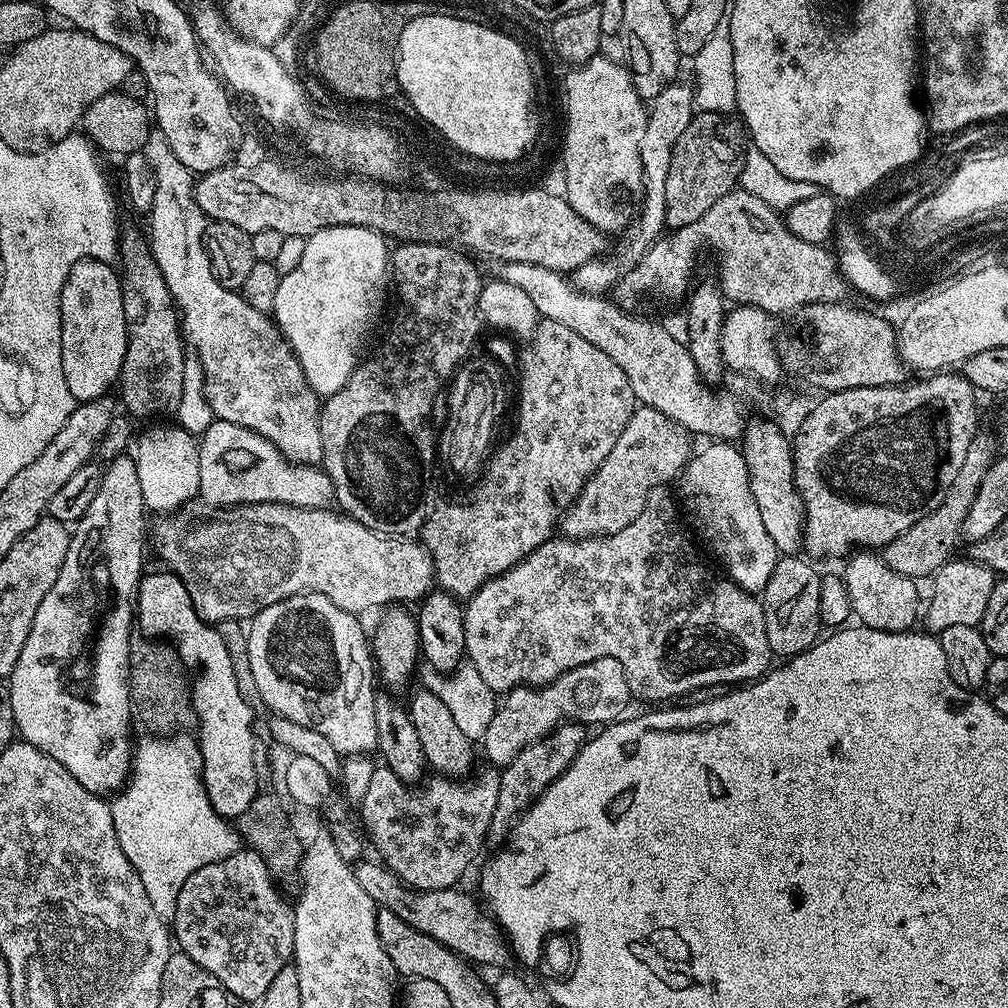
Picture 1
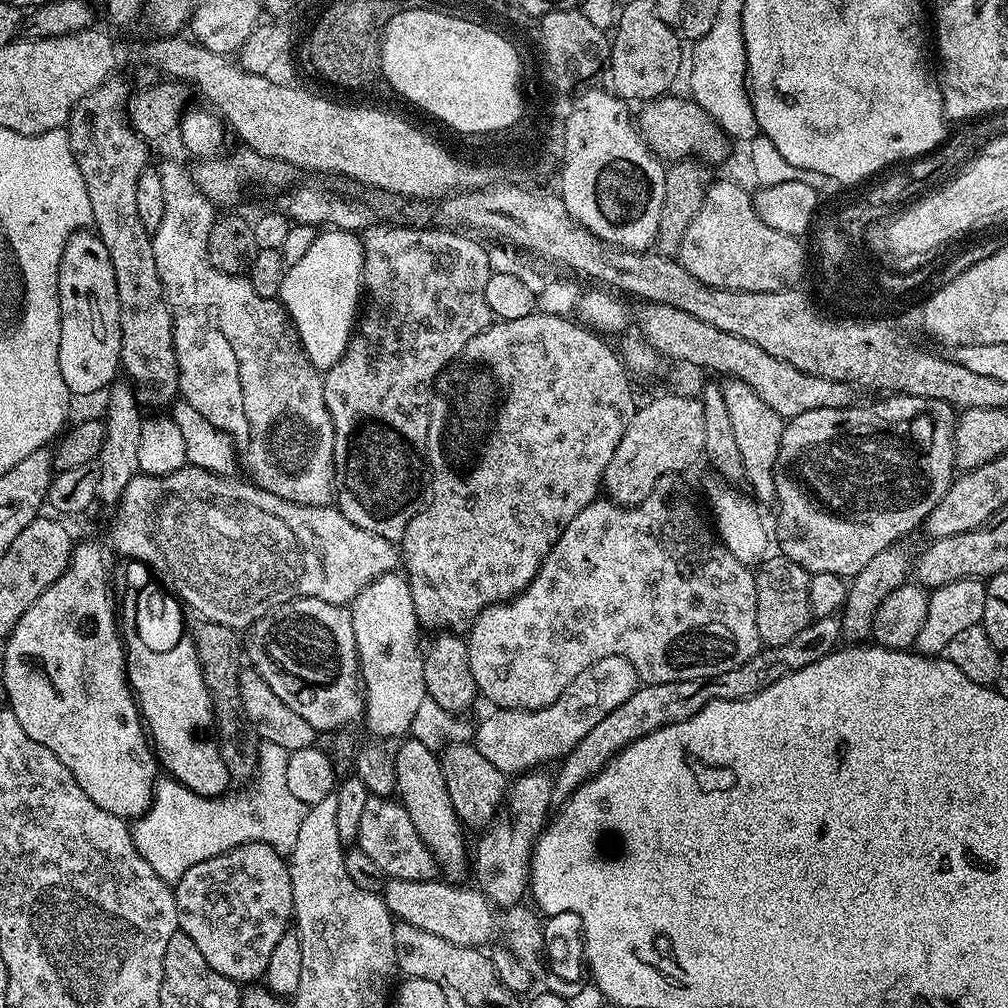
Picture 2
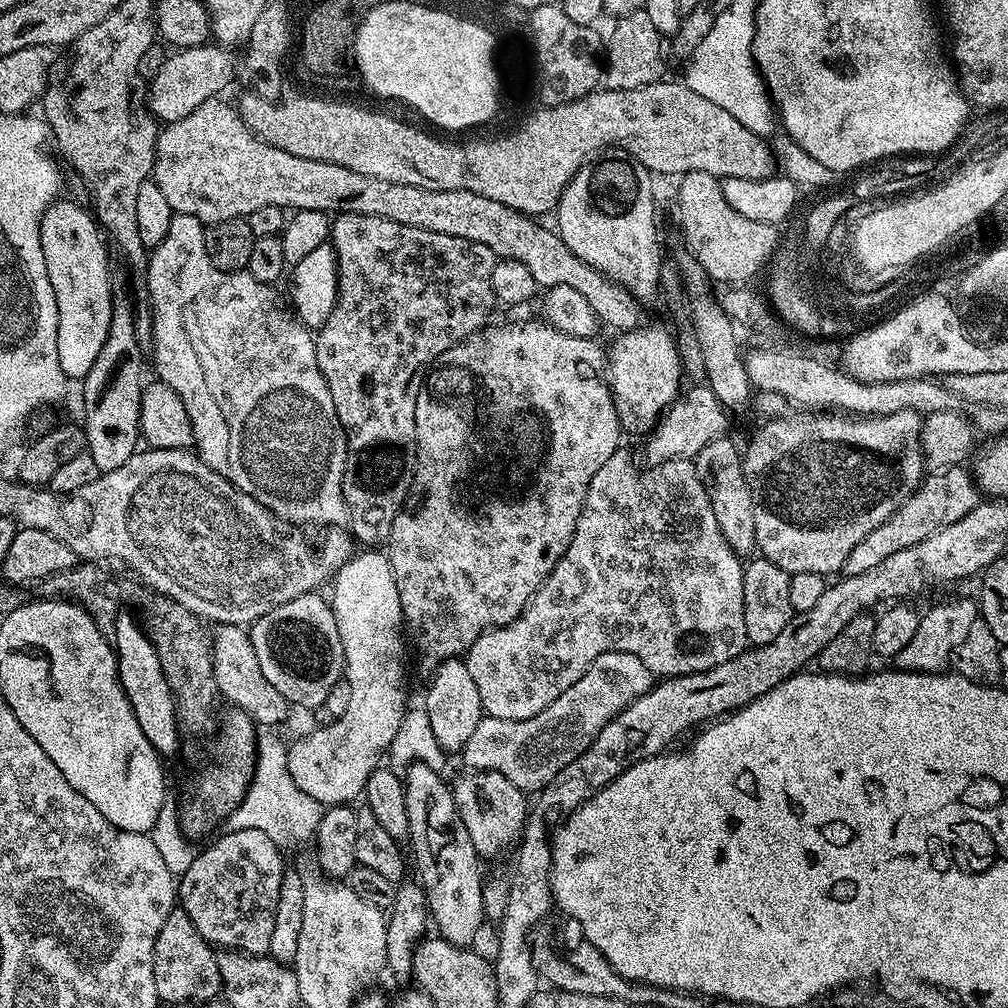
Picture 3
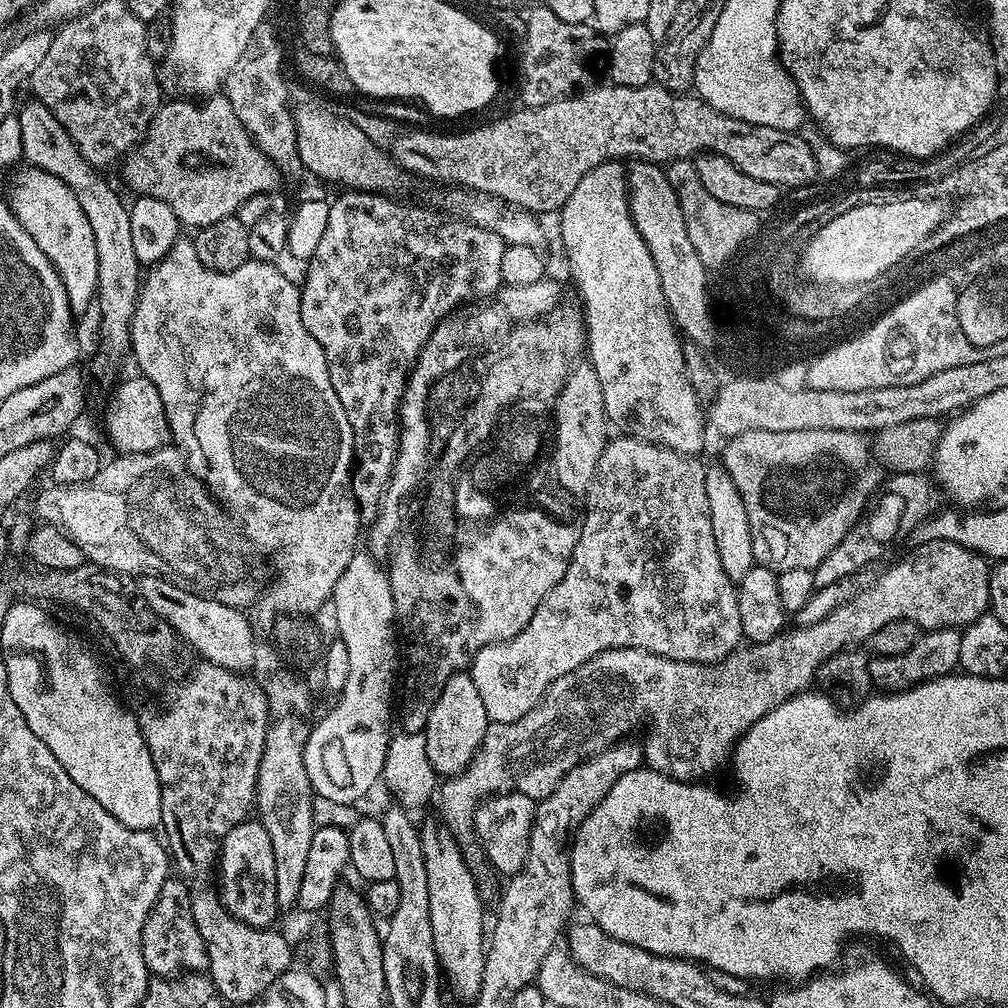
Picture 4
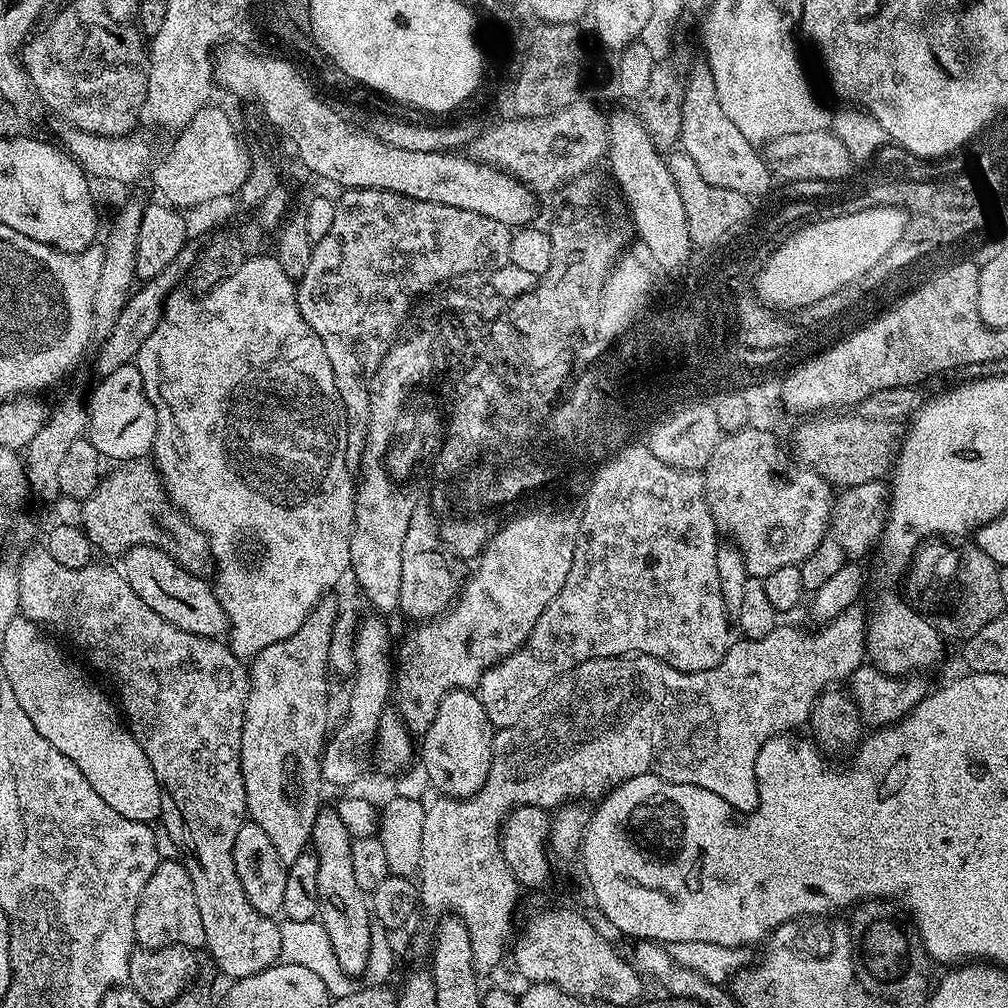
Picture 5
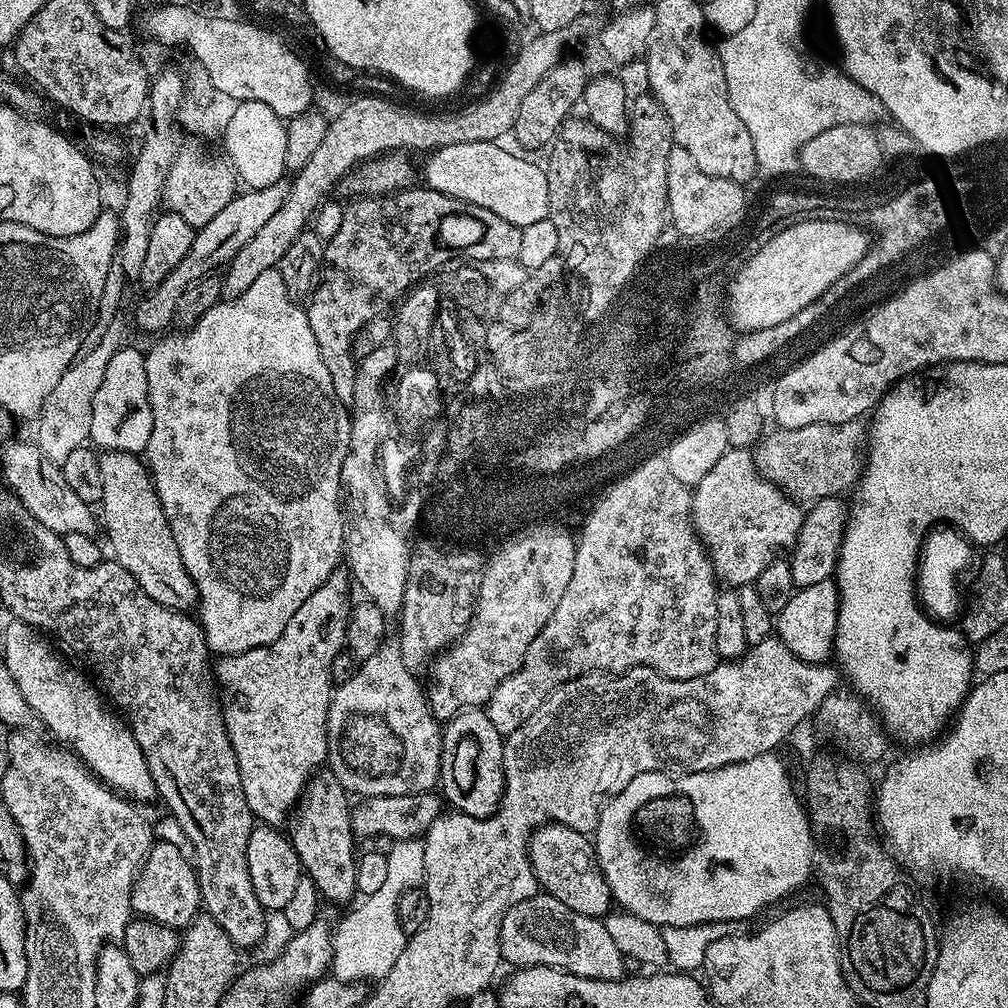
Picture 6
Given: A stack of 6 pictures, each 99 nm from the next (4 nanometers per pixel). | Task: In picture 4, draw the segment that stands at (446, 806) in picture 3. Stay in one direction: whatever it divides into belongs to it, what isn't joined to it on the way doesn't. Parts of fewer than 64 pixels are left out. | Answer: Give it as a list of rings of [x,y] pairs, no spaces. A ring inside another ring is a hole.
[[[439,818],[421,823],[419,829],[422,854],[426,854],[426,883],[430,886],[430,930],[434,930],[434,950],[440,971],[460,999],[472,1002],[482,990],[486,907],[480,901],[480,890],[464,861],[464,852],[460,849],[463,847],[456,835]]]

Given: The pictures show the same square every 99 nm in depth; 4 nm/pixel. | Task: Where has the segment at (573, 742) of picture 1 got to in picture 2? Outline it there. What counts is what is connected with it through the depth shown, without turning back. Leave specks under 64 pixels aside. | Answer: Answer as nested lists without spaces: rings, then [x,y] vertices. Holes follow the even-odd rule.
[[[546,772],[523,773],[515,780],[517,781],[513,785],[512,783],[509,785],[496,819],[482,834],[485,835],[481,838],[474,854],[475,885],[490,903],[502,910],[517,905],[523,899],[521,898],[523,894],[524,896],[526,894],[530,882],[532,849],[535,848],[536,840],[546,826],[550,814],[548,810],[554,802],[552,799],[553,779],[549,773],[548,775]]]

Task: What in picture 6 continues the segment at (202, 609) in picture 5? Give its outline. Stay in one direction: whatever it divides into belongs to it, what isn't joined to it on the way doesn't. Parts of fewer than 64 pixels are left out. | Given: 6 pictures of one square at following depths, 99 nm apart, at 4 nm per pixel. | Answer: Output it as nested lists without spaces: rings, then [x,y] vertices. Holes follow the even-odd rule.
[[[104,450],[99,453],[99,457],[98,470],[102,474],[102,498],[98,508],[102,513],[103,531],[104,528],[108,531],[108,544],[116,555],[113,556],[115,563],[119,564],[127,575],[132,576],[141,590],[150,598],[154,598],[154,602],[175,612],[191,613],[198,604],[196,587],[186,566],[182,566],[182,554],[178,554],[178,542],[174,542],[174,534],[166,522],[164,507],[156,493],[151,471],[139,455],[130,452]]]

